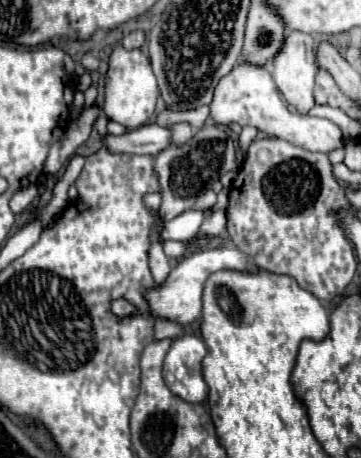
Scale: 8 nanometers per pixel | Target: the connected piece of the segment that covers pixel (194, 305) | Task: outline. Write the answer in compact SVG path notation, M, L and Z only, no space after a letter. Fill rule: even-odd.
M236 246L196 250L196 252L188 254L188 256L184 256L182 262L178 262L178 266L170 270L170 276L166 278L166 284L148 288L144 292L144 300L148 302L150 316L154 316L156 320L170 320L170 322L176 322L180 326L186 326L186 324L198 320L200 312L202 312L202 288L204 288L204 282L212 272L218 272L218 270L224 270L224 268L246 270L246 272L258 270L258 266L244 252L240 252Z

